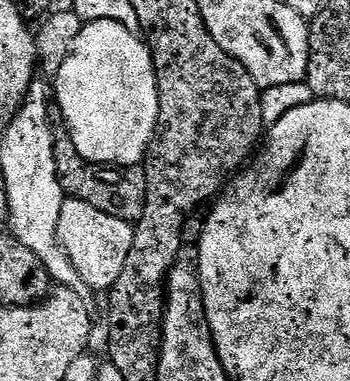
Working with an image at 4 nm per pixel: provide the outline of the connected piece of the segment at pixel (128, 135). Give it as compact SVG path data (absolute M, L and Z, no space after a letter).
M114 18L84 23L73 42L71 53L53 78L59 112L67 119L66 135L70 136L77 154L81 154L89 164L122 169L142 165L159 124L159 91L155 85L151 49L132 32Z

